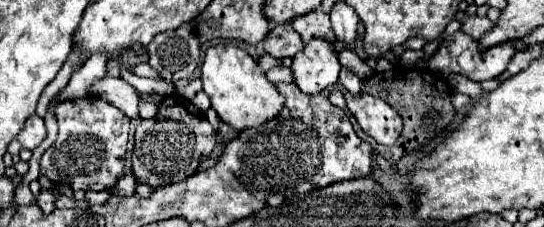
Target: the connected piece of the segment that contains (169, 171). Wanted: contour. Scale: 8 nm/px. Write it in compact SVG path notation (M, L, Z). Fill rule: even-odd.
M170 94L160 102L156 118L140 120L136 128L132 150L132 174L138 182L150 184L152 188L182 182L196 172L198 164L204 158L210 156L214 144L216 134L206 116L198 112L196 106L184 96Z

